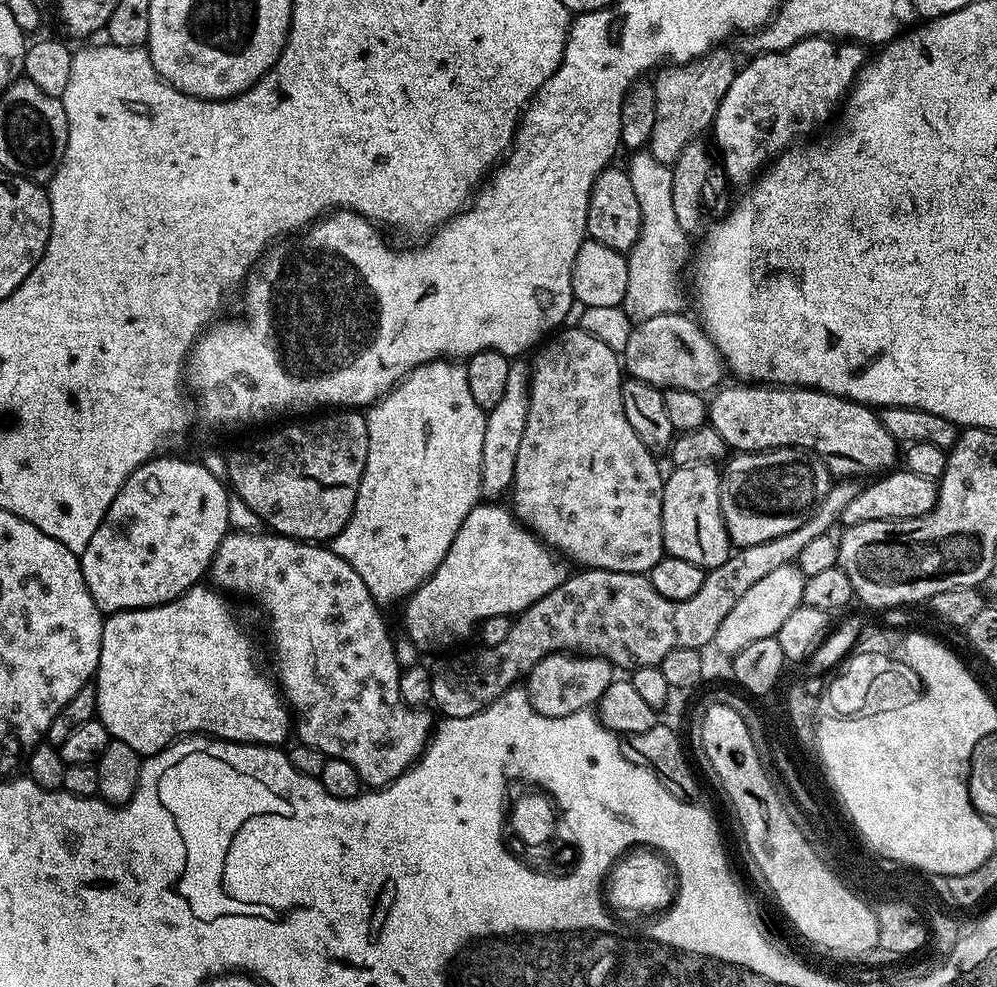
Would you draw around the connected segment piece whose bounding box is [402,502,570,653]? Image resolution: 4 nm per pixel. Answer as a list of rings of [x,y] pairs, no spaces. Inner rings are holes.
[[[481,502],[470,510],[470,514],[466,514],[440,565],[421,588],[403,601],[404,632],[418,647],[425,648],[428,652],[443,653],[445,650],[455,649],[459,640],[466,639],[471,632],[473,635],[481,620],[495,616],[515,617],[534,602],[538,602],[538,598],[546,598],[550,590],[562,586],[569,575],[569,565],[563,559],[557,558],[553,549],[524,527],[516,519],[511,507],[504,505],[503,508],[500,502]]]

